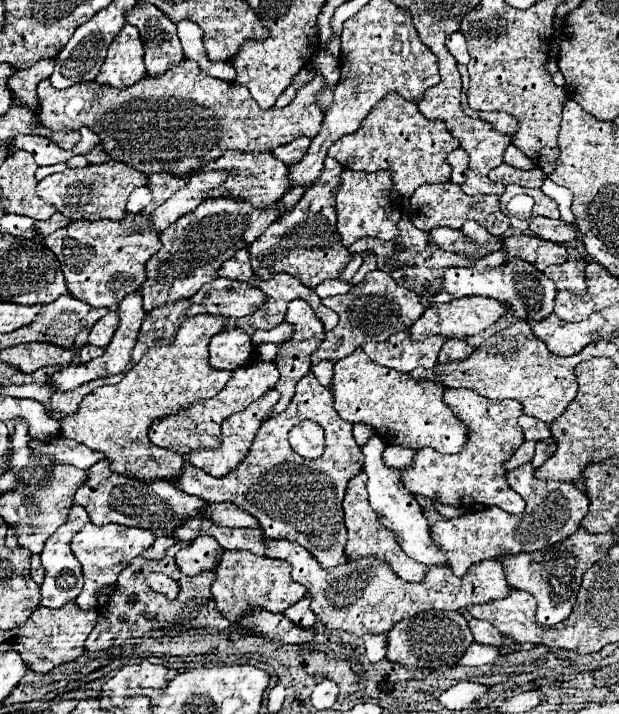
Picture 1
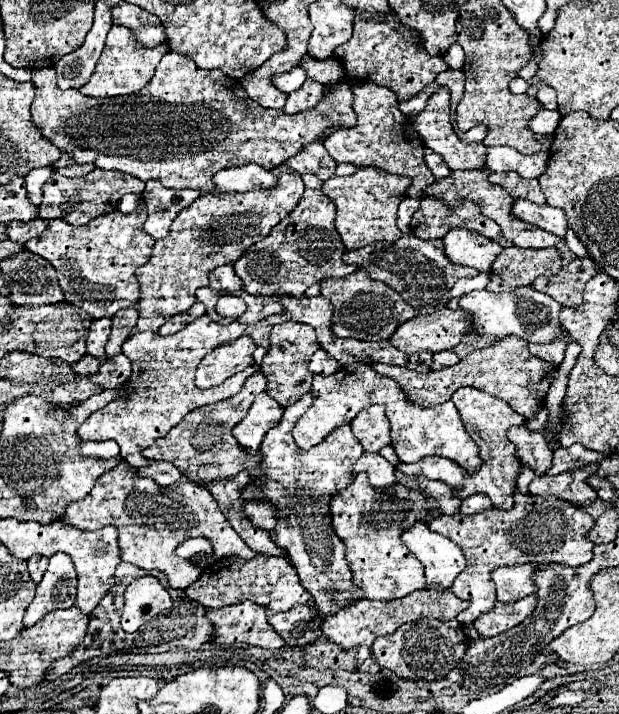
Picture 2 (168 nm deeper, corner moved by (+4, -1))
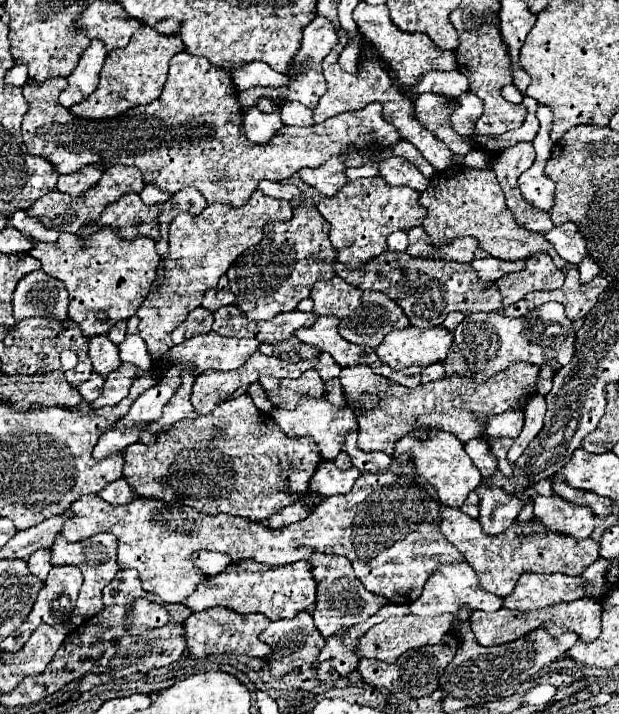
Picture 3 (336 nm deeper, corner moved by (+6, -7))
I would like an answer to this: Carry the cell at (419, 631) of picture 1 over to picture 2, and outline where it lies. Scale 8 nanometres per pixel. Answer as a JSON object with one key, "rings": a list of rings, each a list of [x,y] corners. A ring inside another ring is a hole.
{"rings":[[[453,618],[449,622],[441,620],[417,620],[415,624],[403,624],[403,628],[395,630],[391,636],[381,636],[373,642],[373,660],[401,678],[409,680],[441,680],[453,670],[463,652],[467,650],[467,638],[463,634],[463,626]]]}

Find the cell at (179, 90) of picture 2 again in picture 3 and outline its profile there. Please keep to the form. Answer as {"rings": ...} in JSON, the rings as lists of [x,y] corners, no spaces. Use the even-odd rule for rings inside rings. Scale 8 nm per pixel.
{"rings":[[[187,52],[177,54],[169,62],[169,78],[161,96],[145,106],[131,108],[119,118],[113,120],[81,120],[69,114],[67,108],[59,104],[59,94],[63,90],[63,78],[51,78],[47,82],[27,80],[23,86],[23,96],[29,104],[27,114],[23,116],[21,134],[23,142],[33,156],[41,156],[49,160],[59,174],[75,174],[83,166],[89,164],[123,164],[137,166],[143,172],[145,184],[155,184],[161,190],[175,194],[181,188],[195,186],[207,200],[207,204],[229,204],[229,206],[245,206],[253,192],[257,190],[261,180],[287,180],[301,168],[317,168],[323,166],[331,156],[339,156],[345,146],[377,146],[377,150],[389,148],[399,142],[399,132],[381,118],[381,104],[373,102],[359,112],[345,112],[335,118],[329,118],[323,124],[313,126],[285,126],[277,136],[269,140],[269,144],[257,146],[245,140],[241,134],[241,114],[243,108],[237,100],[237,88],[233,86],[231,70],[219,70],[207,58],[193,56]]]}

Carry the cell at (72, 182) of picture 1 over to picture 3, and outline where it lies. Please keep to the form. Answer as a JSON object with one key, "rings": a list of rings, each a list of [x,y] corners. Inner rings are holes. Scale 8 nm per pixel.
{"rings":[[[109,166],[105,170],[103,178],[99,180],[99,184],[95,188],[87,190],[87,194],[83,194],[79,198],[71,198],[69,194],[61,194],[59,190],[51,190],[43,198],[39,198],[27,212],[33,218],[37,218],[45,228],[51,228],[51,230],[57,230],[57,232],[77,234],[83,226],[87,226],[89,222],[99,218],[101,210],[105,210],[107,204],[115,202],[117,198],[121,198],[127,192],[141,192],[143,186],[145,186],[145,182],[143,182],[141,170],[137,170],[133,166]]]}

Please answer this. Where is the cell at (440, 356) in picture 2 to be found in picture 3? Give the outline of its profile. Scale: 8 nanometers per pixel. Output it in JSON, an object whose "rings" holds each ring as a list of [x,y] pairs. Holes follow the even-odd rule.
{"rings":[[[437,362],[437,364],[431,364],[431,366],[425,366],[423,368],[421,382],[427,384],[427,382],[433,382],[433,380],[441,380],[443,376],[445,376],[445,368],[443,368],[441,362]]]}

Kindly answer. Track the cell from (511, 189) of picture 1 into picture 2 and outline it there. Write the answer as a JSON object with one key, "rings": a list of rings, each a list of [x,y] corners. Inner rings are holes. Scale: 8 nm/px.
{"rings":[[[515,200],[511,214],[523,222],[539,226],[561,238],[565,236],[567,220],[565,220],[565,212],[559,208],[551,208],[549,204],[531,204],[529,200]]]}

